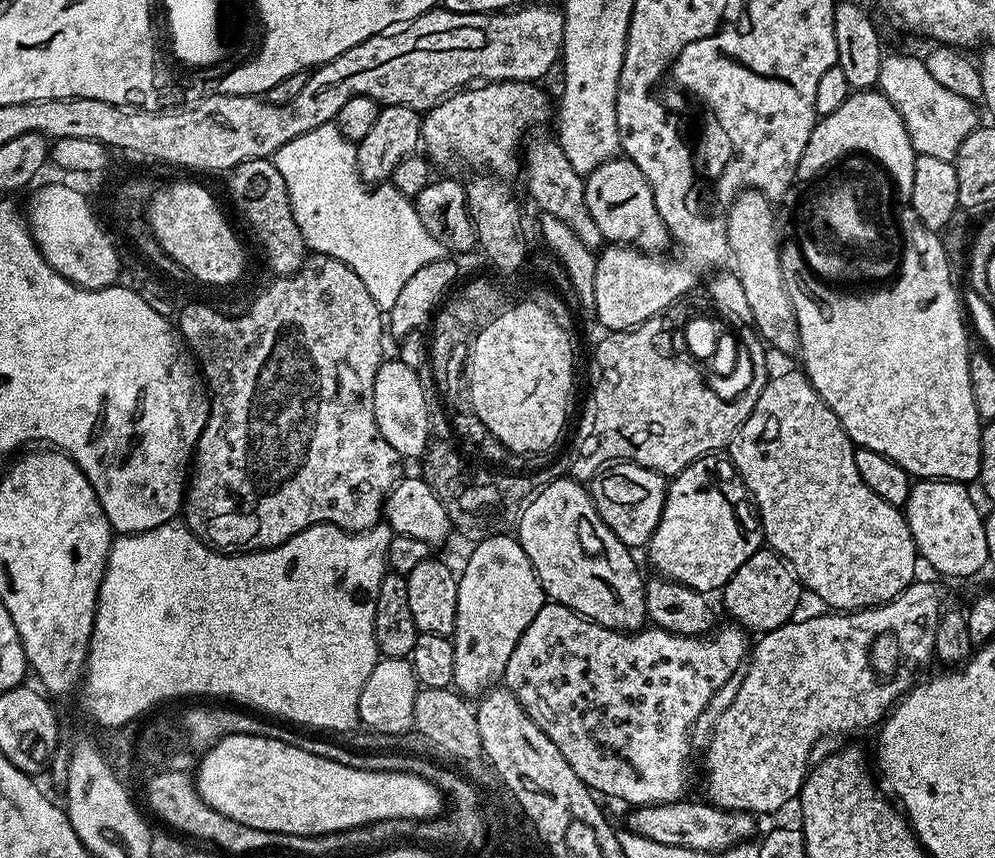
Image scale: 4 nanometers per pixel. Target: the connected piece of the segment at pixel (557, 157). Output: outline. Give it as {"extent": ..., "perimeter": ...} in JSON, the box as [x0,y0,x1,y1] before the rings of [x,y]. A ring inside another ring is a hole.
{"extent":[522,130,605,250],"perimeter":[[[544,130],[533,131],[522,148],[522,177],[528,183],[528,192],[540,207],[538,209],[541,213],[560,218],[585,246],[593,250],[599,249],[605,243],[605,238],[586,206],[584,177],[578,174],[578,170],[574,170],[574,166],[570,166],[570,158],[566,158],[559,139],[552,137],[551,140],[546,133],[540,131]]]}

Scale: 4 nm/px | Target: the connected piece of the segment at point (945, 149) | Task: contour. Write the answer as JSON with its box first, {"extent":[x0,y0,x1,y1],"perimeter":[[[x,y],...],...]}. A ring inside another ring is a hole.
{"extent":[877,53,979,161],"perimeter":[[[887,53],[879,70],[877,87],[902,114],[917,155],[953,161],[963,140],[979,127],[977,105],[941,86],[930,75],[921,57]]]}

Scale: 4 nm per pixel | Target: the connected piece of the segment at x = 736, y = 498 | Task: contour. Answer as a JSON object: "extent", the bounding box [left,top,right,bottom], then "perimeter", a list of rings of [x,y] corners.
{"extent":[646,454,765,594],"perimeter":[[[709,454],[688,464],[667,481],[668,493],[662,506],[662,518],[648,539],[646,553],[655,571],[668,580],[677,580],[705,594],[719,593],[730,578],[765,543],[760,517],[744,487],[744,479],[736,473],[731,459],[724,454]]]}

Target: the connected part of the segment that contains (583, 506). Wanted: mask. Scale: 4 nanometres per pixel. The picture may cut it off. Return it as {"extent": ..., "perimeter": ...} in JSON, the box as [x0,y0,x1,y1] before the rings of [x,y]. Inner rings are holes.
{"extent":[518,478,648,632],"perimeter":[[[561,478],[550,482],[532,499],[520,516],[518,539],[526,558],[536,571],[536,577],[544,588],[544,595],[549,601],[565,604],[573,612],[587,616],[589,620],[611,628],[617,632],[638,632],[648,620],[646,598],[644,597],[645,577],[640,577],[636,569],[633,549],[620,539],[602,522],[596,513],[589,489],[579,480]]]}

